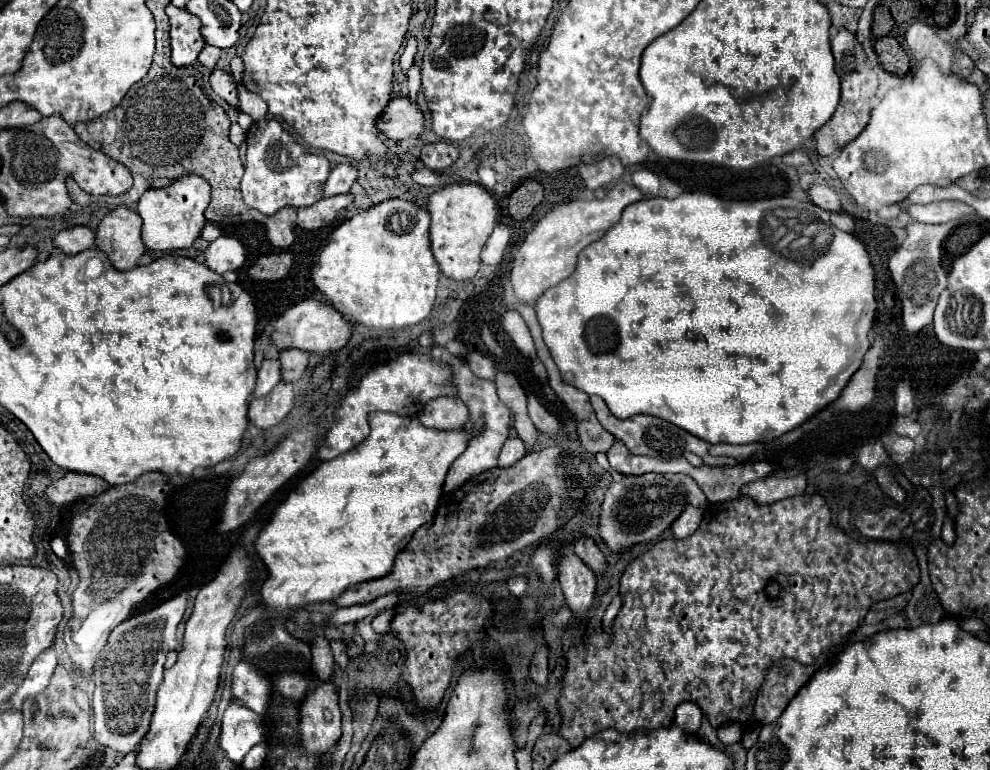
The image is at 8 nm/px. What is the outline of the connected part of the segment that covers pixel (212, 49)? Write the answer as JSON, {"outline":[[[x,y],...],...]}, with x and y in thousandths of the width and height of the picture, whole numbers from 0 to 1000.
{"outline":[[[208,57],[208,60],[206,60],[206,65],[202,68],[200,78],[202,78],[208,88],[212,88],[212,91],[214,91],[214,86],[216,86],[216,83],[218,83],[218,78],[220,78],[220,73],[222,73],[222,62]]]}

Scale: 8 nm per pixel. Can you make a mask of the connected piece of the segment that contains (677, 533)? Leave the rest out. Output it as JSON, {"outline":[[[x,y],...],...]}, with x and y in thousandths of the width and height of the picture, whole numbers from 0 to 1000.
{"outline":[[[693,655],[693,660],[689,662],[689,668],[679,678],[677,691],[679,691],[679,696],[683,701],[695,699],[695,696],[699,696],[699,691],[703,691],[707,675],[709,675],[709,660]]]}

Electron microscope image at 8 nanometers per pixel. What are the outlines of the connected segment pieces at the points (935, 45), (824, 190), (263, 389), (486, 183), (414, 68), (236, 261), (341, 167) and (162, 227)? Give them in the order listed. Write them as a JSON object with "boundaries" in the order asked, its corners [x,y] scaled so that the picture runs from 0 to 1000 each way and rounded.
{"boundaries":[[[[931,29],[919,31],[913,44],[913,60],[915,65],[919,65],[919,70],[925,78],[931,78],[933,73],[941,75],[947,81],[947,86],[954,94],[960,94],[962,62],[960,57],[954,57],[937,31],[931,31]]],[[[820,242],[816,255],[820,257],[820,262],[832,273],[848,273],[848,257],[844,249],[840,249],[836,242]]],[[[267,468],[263,481],[261,481],[261,488],[259,488],[259,501],[257,501],[255,514],[257,517],[269,514],[281,496],[283,496],[283,473],[281,473],[281,468]]],[[[485,217],[483,227],[485,229],[485,239],[492,247],[498,247],[501,239],[499,222],[493,217]]],[[[417,82],[414,91],[412,91],[412,125],[420,127],[422,117],[426,116],[425,110],[425,91],[420,82]]],[[[222,306],[206,327],[208,345],[220,356],[242,351],[248,340],[248,319],[236,306]]],[[[341,213],[335,218],[331,234],[325,242],[325,249],[327,249],[327,255],[352,252],[358,234],[360,234],[360,218],[354,213]]],[[[186,226],[166,244],[152,244],[139,260],[139,278],[143,281],[143,312],[152,325],[182,325],[192,322],[202,306],[208,283],[206,273],[214,257],[212,239],[200,226]]]]}

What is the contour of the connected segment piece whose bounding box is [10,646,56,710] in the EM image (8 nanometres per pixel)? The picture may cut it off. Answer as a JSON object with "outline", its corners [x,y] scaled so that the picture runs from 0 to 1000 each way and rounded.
{"outline":[[[51,839],[51,842],[46,842],[44,849],[40,849],[40,852],[36,855],[36,860],[28,868],[28,875],[26,875],[24,886],[20,888],[20,894],[16,896],[16,901],[12,904],[10,917],[14,917],[14,919],[20,922],[24,904],[42,899],[44,891],[48,888],[53,873],[55,873],[55,868],[57,868],[57,847],[55,847],[55,839]]]}

